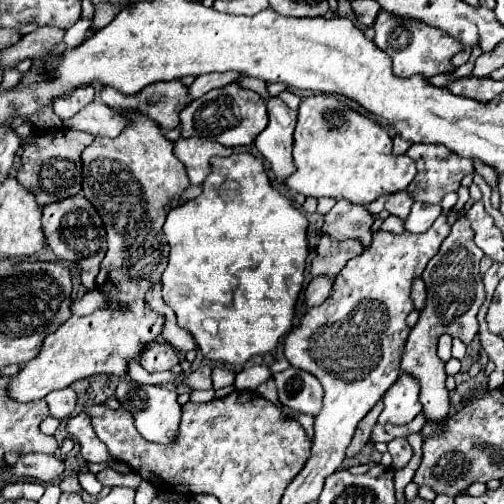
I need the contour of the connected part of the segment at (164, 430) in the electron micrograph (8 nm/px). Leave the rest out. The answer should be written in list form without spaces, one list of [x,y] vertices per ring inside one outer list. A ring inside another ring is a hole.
[[[133,379],[119,381],[115,389],[115,399],[121,403],[121,407],[129,409],[135,417],[135,425],[139,433],[153,443],[171,443],[177,437],[179,417],[181,417],[181,405],[177,403],[177,393],[169,391],[159,385],[141,385]]]

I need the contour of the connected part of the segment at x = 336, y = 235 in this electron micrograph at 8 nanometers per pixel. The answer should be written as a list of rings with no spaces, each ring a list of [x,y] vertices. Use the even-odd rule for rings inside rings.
[[[341,199],[325,215],[323,233],[329,233],[337,241],[361,237],[361,243],[369,245],[373,223],[375,223],[375,215],[371,215],[365,205],[355,205],[351,201]]]

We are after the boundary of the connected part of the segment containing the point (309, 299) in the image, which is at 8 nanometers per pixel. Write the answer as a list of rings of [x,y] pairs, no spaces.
[[[313,277],[305,289],[305,303],[307,307],[315,307],[319,303],[323,303],[333,287],[333,279],[331,277]]]

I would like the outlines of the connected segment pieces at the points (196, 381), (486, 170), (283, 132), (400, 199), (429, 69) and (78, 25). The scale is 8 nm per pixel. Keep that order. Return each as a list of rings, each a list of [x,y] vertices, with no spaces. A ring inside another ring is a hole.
[[[205,365],[205,367],[199,367],[197,371],[185,375],[185,385],[189,389],[213,389],[211,387],[211,367]]]
[[[475,159],[475,161],[473,161],[473,165],[475,167],[475,172],[480,174],[492,189],[498,186],[498,174],[492,167],[486,165],[482,161],[479,161],[478,159]]]
[[[271,97],[267,101],[269,111],[269,125],[263,133],[257,135],[255,147],[259,153],[271,163],[273,173],[279,181],[295,171],[291,161],[291,147],[293,147],[293,129],[297,121],[297,111],[289,109],[279,97]]]
[[[395,191],[387,197],[387,203],[385,203],[385,209],[401,219],[407,217],[407,213],[411,211],[411,205],[413,205],[413,199],[405,193],[405,191]]]
[[[385,11],[379,13],[377,21],[373,23],[373,31],[375,31],[375,37],[373,37],[375,45],[391,57],[393,73],[399,77],[411,77],[415,73],[423,73],[427,77],[433,77],[439,73],[451,73],[453,65],[449,63],[449,59],[455,53],[463,51],[463,45],[459,45],[459,41],[455,41],[447,33],[435,27],[427,27],[425,23],[419,23],[413,19],[389,15]]]
[[[85,19],[75,21],[75,23],[67,29],[67,33],[65,33],[65,37],[63,37],[65,47],[77,47],[77,45],[85,39],[85,33],[89,31],[91,23],[92,21],[85,21]]]

